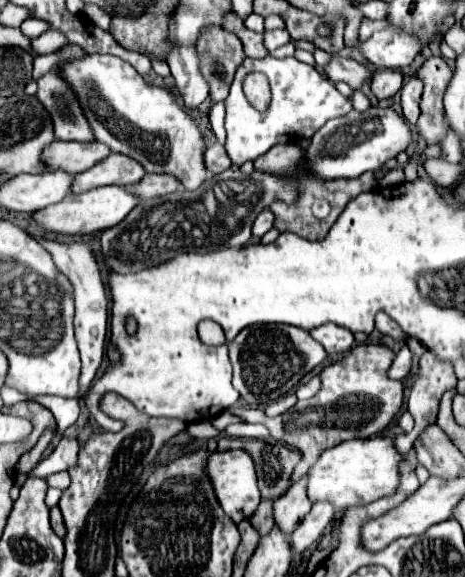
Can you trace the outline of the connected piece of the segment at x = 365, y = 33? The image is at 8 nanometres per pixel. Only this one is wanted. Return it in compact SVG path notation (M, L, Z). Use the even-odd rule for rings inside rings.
M363 19L361 29L359 29L359 39L369 39L375 31L381 31L381 27L385 27L385 21L371 21L371 19Z

